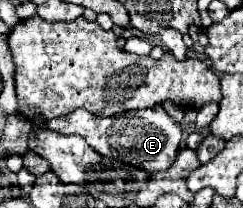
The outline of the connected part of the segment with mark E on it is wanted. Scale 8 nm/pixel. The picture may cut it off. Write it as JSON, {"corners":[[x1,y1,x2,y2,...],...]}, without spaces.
{"corners":[[162,106,146,108,146,110,132,110,112,118,96,118,88,110,80,108,70,112,68,116,54,118,46,124,50,130,60,130,62,134,78,134,82,136,98,154,122,160,134,168,146,172,168,170,172,166,182,140,182,130,176,120,172,120]]}

